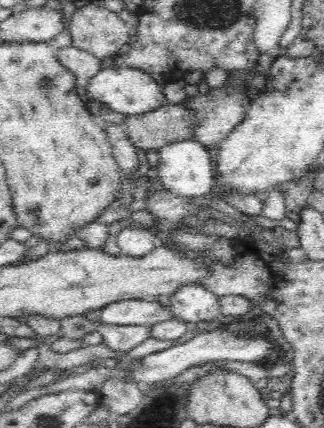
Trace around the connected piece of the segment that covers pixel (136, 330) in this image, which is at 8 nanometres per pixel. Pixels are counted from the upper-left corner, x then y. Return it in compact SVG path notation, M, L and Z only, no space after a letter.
M97 323L97 332L104 338L104 343L111 347L114 351L130 351L134 347L138 347L140 343L152 337L152 328L155 323L150 325L108 325L105 323Z

